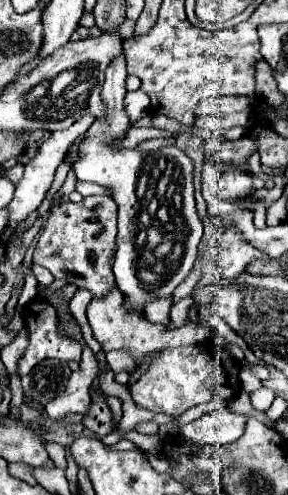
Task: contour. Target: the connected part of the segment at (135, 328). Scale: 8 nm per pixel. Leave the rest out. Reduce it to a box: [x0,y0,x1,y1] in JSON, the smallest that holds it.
[87,288,211,362]

